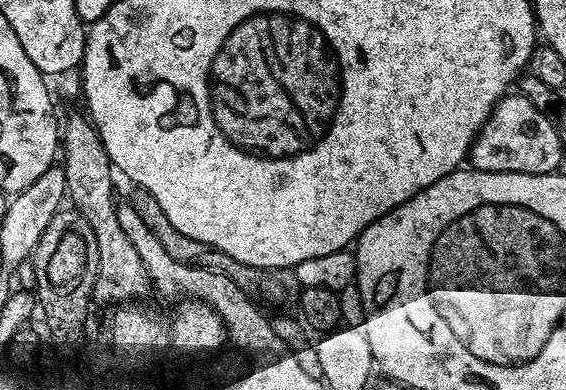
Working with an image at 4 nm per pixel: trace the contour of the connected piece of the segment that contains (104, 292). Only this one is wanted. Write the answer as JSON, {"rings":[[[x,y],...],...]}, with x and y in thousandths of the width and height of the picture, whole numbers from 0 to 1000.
{"rings":[[[150,290],[131,292],[124,305],[115,305],[106,333],[106,395],[117,403],[111,428],[117,441],[117,492],[120,518],[129,536],[155,564],[164,600],[170,605],[170,646],[177,646],[177,687],[173,690],[173,723],[166,731],[166,764],[180,774],[208,774],[201,779],[223,779],[231,769],[251,769],[258,751],[267,751],[269,726],[261,697],[254,687],[254,667],[240,649],[240,636],[233,615],[226,615],[226,603],[219,597],[219,585],[212,585],[208,562],[208,528],[201,518],[201,446],[203,428],[198,423],[191,390],[177,359],[171,333],[166,331],[164,313]]]}

